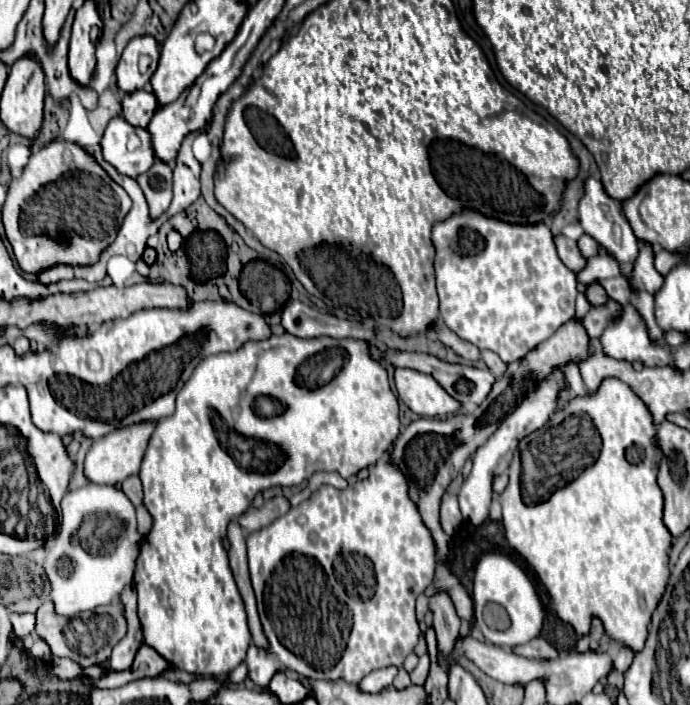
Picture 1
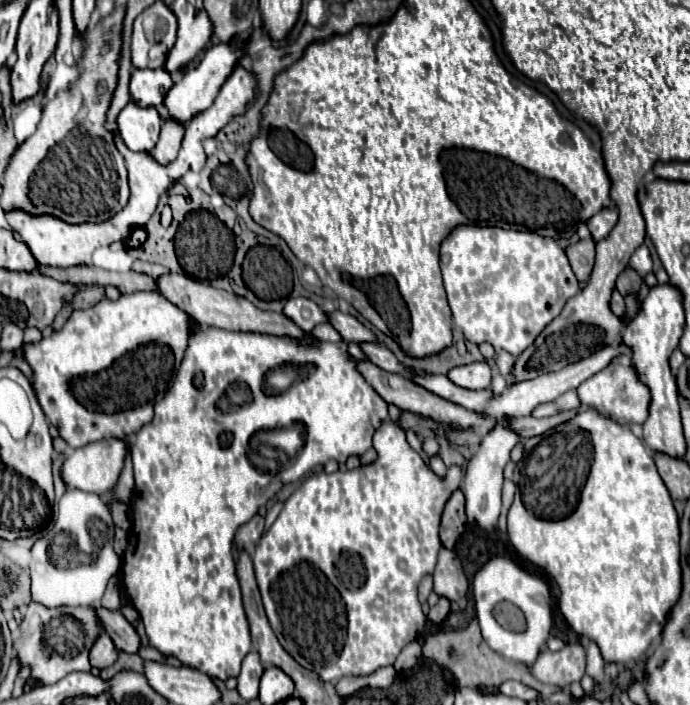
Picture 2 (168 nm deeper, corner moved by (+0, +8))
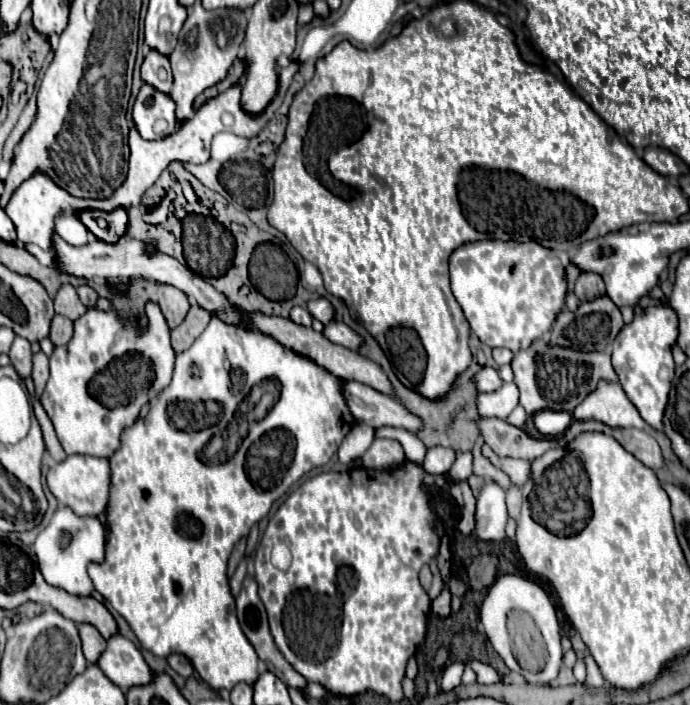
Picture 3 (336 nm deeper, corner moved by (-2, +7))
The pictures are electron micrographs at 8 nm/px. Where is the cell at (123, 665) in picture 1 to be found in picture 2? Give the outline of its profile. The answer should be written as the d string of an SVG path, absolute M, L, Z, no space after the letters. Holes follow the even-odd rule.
M107 633L99 635L99 637L95 639L91 651L89 651L89 661L91 661L91 665L97 667L97 669L103 669L103 667L113 665L115 659L117 659L117 649L113 647L113 641L109 639Z

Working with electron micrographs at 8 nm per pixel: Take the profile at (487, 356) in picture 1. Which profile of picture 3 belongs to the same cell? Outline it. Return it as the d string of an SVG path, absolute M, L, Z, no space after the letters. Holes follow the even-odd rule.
M547 338L535 342L535 352L527 352L527 350L517 352L511 366L515 372L515 384L519 386L519 392L521 392L523 408L539 408L539 410L527 410L529 416L541 412L541 408L573 412L573 408L591 390L595 390L599 380L611 380L611 382L617 380L615 370L611 366L609 352L583 354L571 348L551 348L547 344Z

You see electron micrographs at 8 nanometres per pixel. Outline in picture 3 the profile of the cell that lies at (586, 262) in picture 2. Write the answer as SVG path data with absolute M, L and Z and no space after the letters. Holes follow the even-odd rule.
M581 272L575 282L575 294L579 300L591 300L595 296L601 296L605 292L605 284L601 276L595 276L595 272Z

